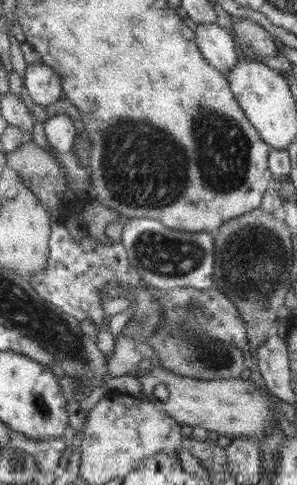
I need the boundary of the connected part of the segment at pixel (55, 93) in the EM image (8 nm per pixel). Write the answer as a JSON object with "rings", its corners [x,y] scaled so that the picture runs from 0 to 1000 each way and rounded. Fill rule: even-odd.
{"rings":[[[148,126],[88,136],[81,177],[108,210],[141,223],[168,223],[202,210],[212,190],[212,169],[202,155]]]}

